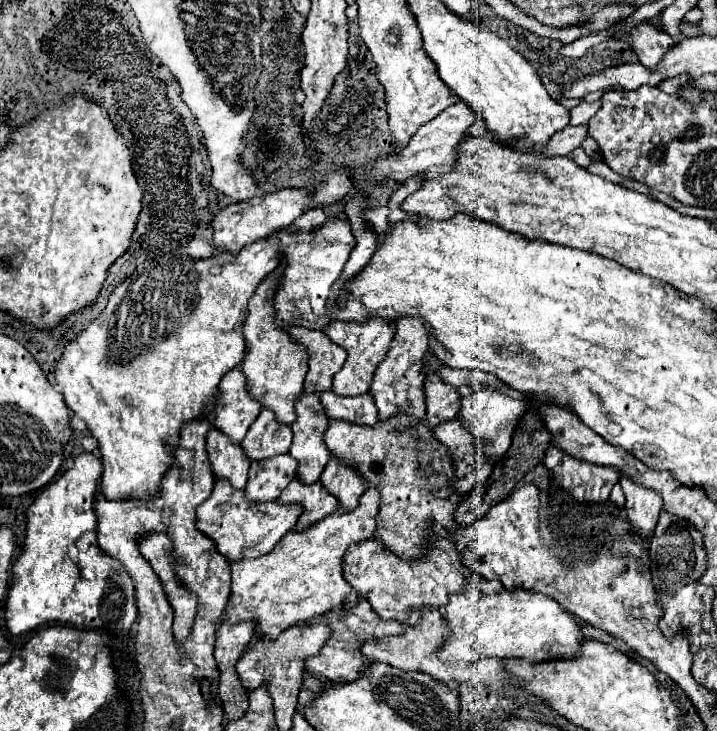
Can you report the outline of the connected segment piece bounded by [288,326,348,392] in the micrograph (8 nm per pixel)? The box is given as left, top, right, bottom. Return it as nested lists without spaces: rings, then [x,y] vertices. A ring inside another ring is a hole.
[[[290,326],[288,328],[290,336],[304,344],[308,348],[308,374],[304,380],[304,390],[306,392],[324,392],[330,390],[334,374],[342,368],[346,360],[346,350],[332,340],[320,330],[308,330],[302,326]]]

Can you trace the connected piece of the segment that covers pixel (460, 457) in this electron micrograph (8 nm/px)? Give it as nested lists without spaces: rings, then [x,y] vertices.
[[[460,418],[438,424],[434,428],[434,434],[442,444],[448,446],[448,450],[452,454],[456,474],[460,476],[460,480],[456,482],[458,492],[468,494],[476,484],[484,482],[492,474],[496,460],[488,460],[482,466],[474,466],[478,440],[472,436],[472,432],[464,426],[464,422]]]

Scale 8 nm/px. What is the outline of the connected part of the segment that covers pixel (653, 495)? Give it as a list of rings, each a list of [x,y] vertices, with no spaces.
[[[620,476],[620,486],[626,494],[626,518],[630,520],[632,530],[646,538],[658,522],[662,496],[654,490],[648,490],[646,486],[636,484],[634,480],[630,480],[630,476]]]

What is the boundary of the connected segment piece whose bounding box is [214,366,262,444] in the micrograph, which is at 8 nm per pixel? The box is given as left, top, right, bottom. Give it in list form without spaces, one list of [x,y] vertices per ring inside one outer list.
[[[236,366],[228,370],[220,380],[220,404],[214,408],[214,426],[240,444],[260,410],[262,404],[248,392],[242,368]]]

